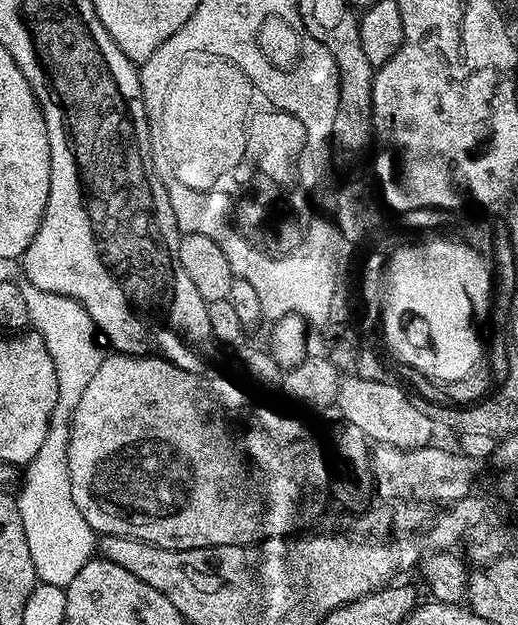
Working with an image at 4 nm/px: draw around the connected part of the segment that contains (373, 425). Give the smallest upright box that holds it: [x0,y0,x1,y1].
[335,376,434,449]

